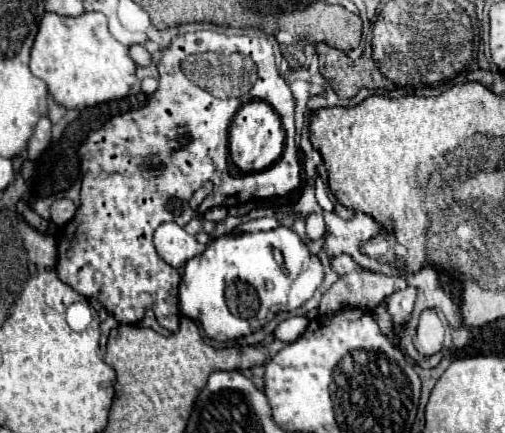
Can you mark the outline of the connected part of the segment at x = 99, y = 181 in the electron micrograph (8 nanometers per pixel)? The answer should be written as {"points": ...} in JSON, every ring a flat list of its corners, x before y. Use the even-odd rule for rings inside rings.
{"points":[[195,31,195,33,183,33,173,39,169,49,163,53,157,69,161,71,159,77,159,89,149,97,147,105,135,111,127,111,119,117,113,117,107,125,103,125,97,131,91,131,85,139,85,145,79,147,81,157,81,169,83,169,83,187,81,187,81,205,77,207,75,217,71,219,69,227,65,229,65,237,59,245,59,261,57,261,57,275,63,283,73,287,83,297,97,299,109,315,113,315,121,325,137,325,147,309,155,309,155,317,161,327,169,331,177,331,181,313,179,307,179,281,181,275,177,269,167,265,157,251,153,249,153,231,163,221,175,221,179,225,187,225,195,217,203,217,203,213,211,207,235,207,241,203,247,203,249,199,269,199,275,195,285,195,299,187,299,161,297,161,297,147,295,147,295,99,291,95,289,85,279,75,275,67,275,55,273,47,265,37,257,35,233,35,233,33,217,33,217,31],[197,53,241,53,247,55,255,67,257,67,257,79,247,89,243,83,243,93,237,95,231,87,231,95,217,99,205,89,197,87,193,81,185,77,181,71,181,61,189,55],[261,99,273,105,273,109,279,113,283,121,283,129,287,133,285,149,279,161,275,161,271,167,257,171,255,175,229,175,229,141,227,141,227,129,237,113,237,109,245,101],[181,133,189,133,189,145,181,145],[213,181,215,189,213,193,199,205,199,209,189,207,191,195,205,183]]}

